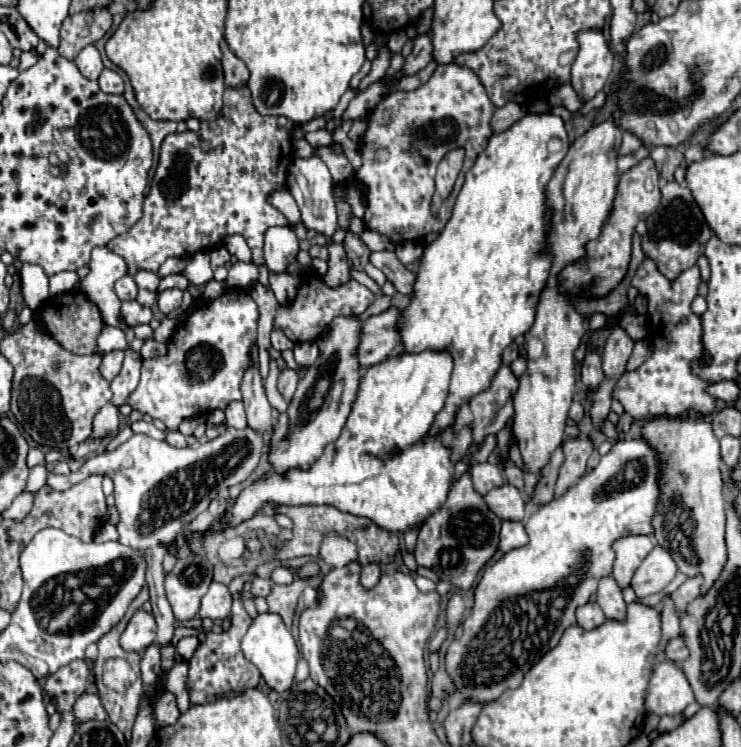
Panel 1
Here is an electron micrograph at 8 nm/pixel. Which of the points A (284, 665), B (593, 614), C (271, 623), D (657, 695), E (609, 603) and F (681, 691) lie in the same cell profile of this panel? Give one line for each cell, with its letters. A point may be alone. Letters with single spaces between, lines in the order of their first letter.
A C
B
D F
E

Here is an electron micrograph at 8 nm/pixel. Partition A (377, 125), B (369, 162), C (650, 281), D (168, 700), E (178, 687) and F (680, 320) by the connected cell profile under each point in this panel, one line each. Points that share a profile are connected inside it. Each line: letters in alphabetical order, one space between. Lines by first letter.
A B
C F
D
E

